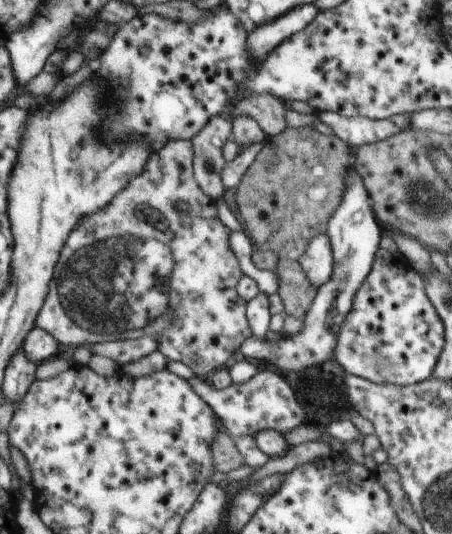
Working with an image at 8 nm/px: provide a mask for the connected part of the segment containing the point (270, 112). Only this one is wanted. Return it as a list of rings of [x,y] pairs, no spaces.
[[[267,92],[250,95],[233,104],[233,114],[229,117],[222,114],[225,120],[231,120],[236,115],[248,115],[265,132],[266,137],[276,137],[287,130],[285,114],[287,105]]]

